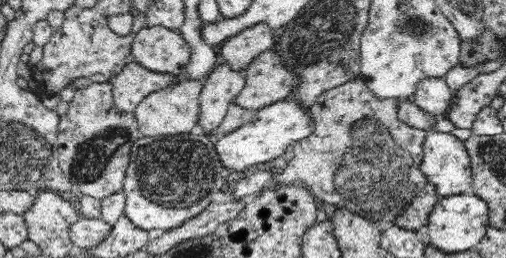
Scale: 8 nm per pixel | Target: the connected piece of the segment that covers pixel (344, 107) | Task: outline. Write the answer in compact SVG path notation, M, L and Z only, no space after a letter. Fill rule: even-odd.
M362 80L344 83L326 91L309 109L316 120L316 131L294 144L294 159L280 174L274 174L271 183L294 183L308 188L316 199L350 210L381 225L392 226L405 207L428 183L420 170L423 161L423 143L428 131L410 127L400 120L398 111L402 100L377 99Z

